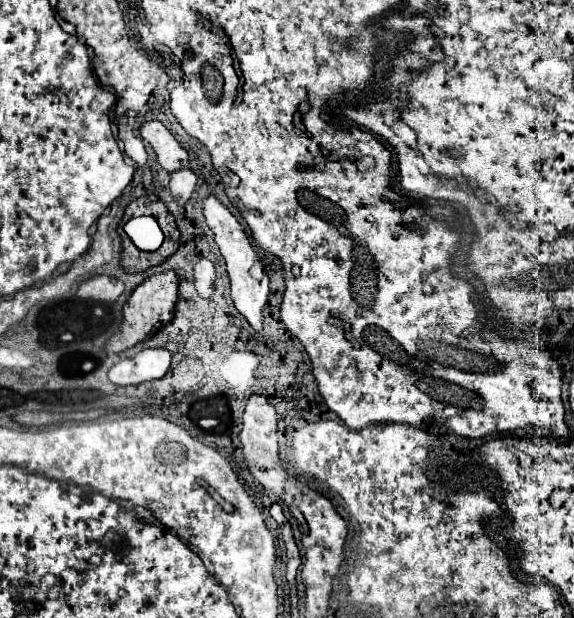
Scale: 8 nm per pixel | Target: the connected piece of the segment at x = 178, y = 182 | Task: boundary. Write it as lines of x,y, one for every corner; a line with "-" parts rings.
177,170
175,174
171,174
171,196
177,200
177,204
187,204
195,186
197,176
191,170

